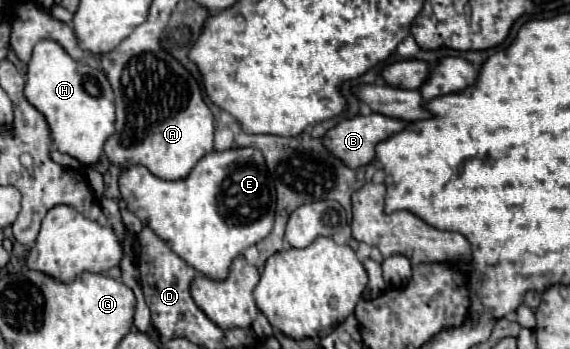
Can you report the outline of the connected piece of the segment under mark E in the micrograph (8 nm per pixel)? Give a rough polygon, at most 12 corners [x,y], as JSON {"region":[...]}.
{"region":[[254,147],[180,181],[122,171],[128,211],[208,279],[272,231]]}

